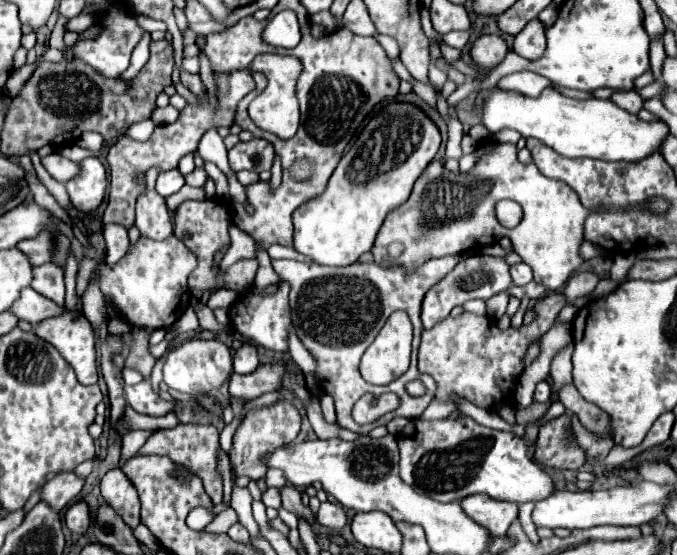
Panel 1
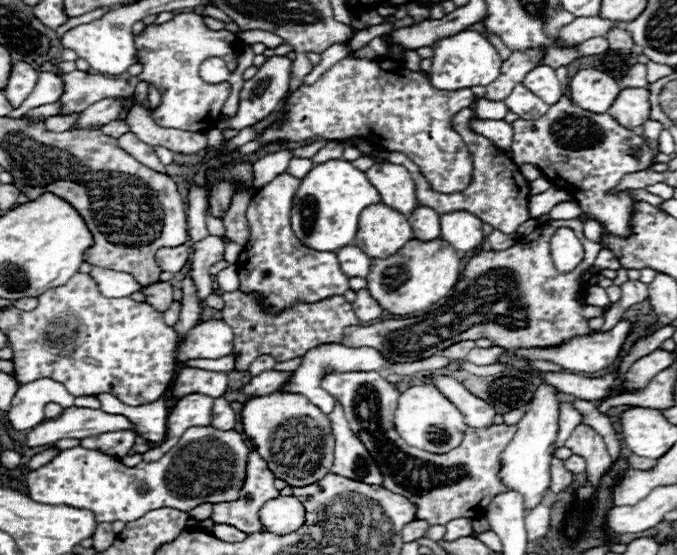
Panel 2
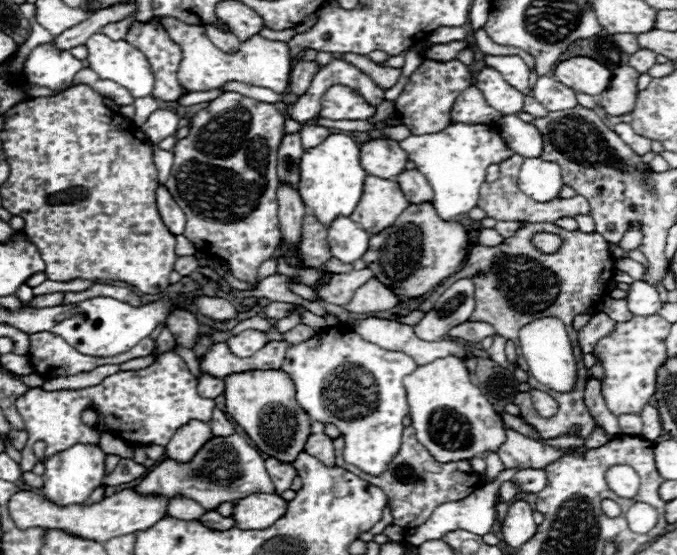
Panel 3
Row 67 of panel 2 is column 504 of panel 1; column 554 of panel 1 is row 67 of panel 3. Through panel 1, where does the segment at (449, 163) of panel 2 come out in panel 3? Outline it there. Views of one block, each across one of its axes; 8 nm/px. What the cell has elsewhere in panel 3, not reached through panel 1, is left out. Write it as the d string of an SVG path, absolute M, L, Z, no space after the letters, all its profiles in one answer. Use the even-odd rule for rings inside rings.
M296 62L292 72L290 72L290 84L288 84L288 90L296 96L302 96L306 92L306 88L310 86L312 82L312 76L320 70L320 66L316 66L314 62Z

